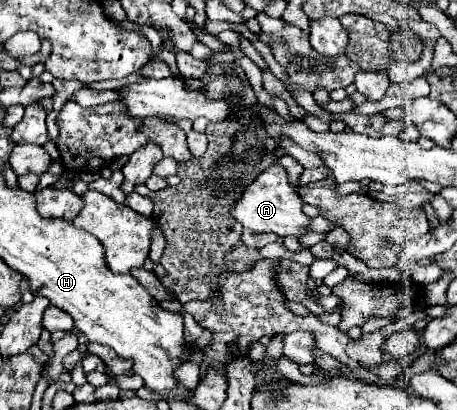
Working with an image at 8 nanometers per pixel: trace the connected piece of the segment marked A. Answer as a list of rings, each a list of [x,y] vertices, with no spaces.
[[[274,163],[264,173],[260,173],[260,177],[256,177],[256,181],[252,181],[252,185],[248,185],[248,189],[244,189],[244,193],[234,203],[230,213],[244,227],[258,231],[258,233],[274,231],[278,237],[286,237],[286,235],[300,237],[306,233],[304,227],[310,223],[310,217],[306,217],[302,213],[300,195],[296,191],[296,187],[290,187],[286,171],[280,163]]]

